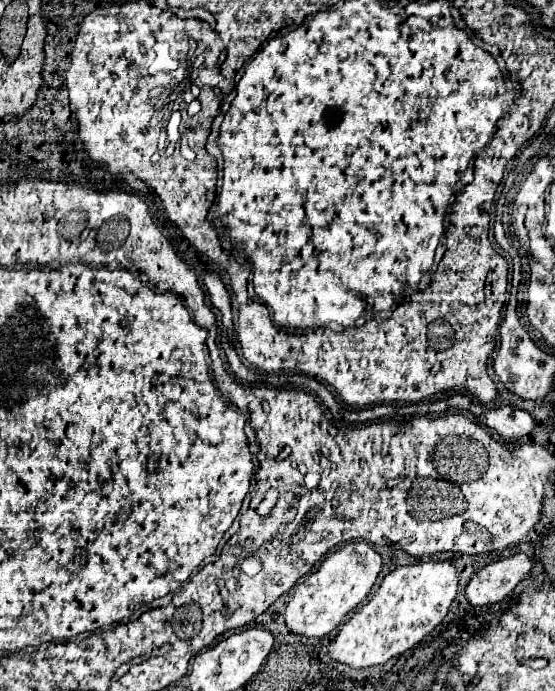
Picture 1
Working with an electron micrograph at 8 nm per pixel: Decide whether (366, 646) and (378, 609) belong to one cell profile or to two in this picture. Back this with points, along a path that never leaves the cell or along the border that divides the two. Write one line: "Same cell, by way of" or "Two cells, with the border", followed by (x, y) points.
Same cell, by way of (372, 626)

